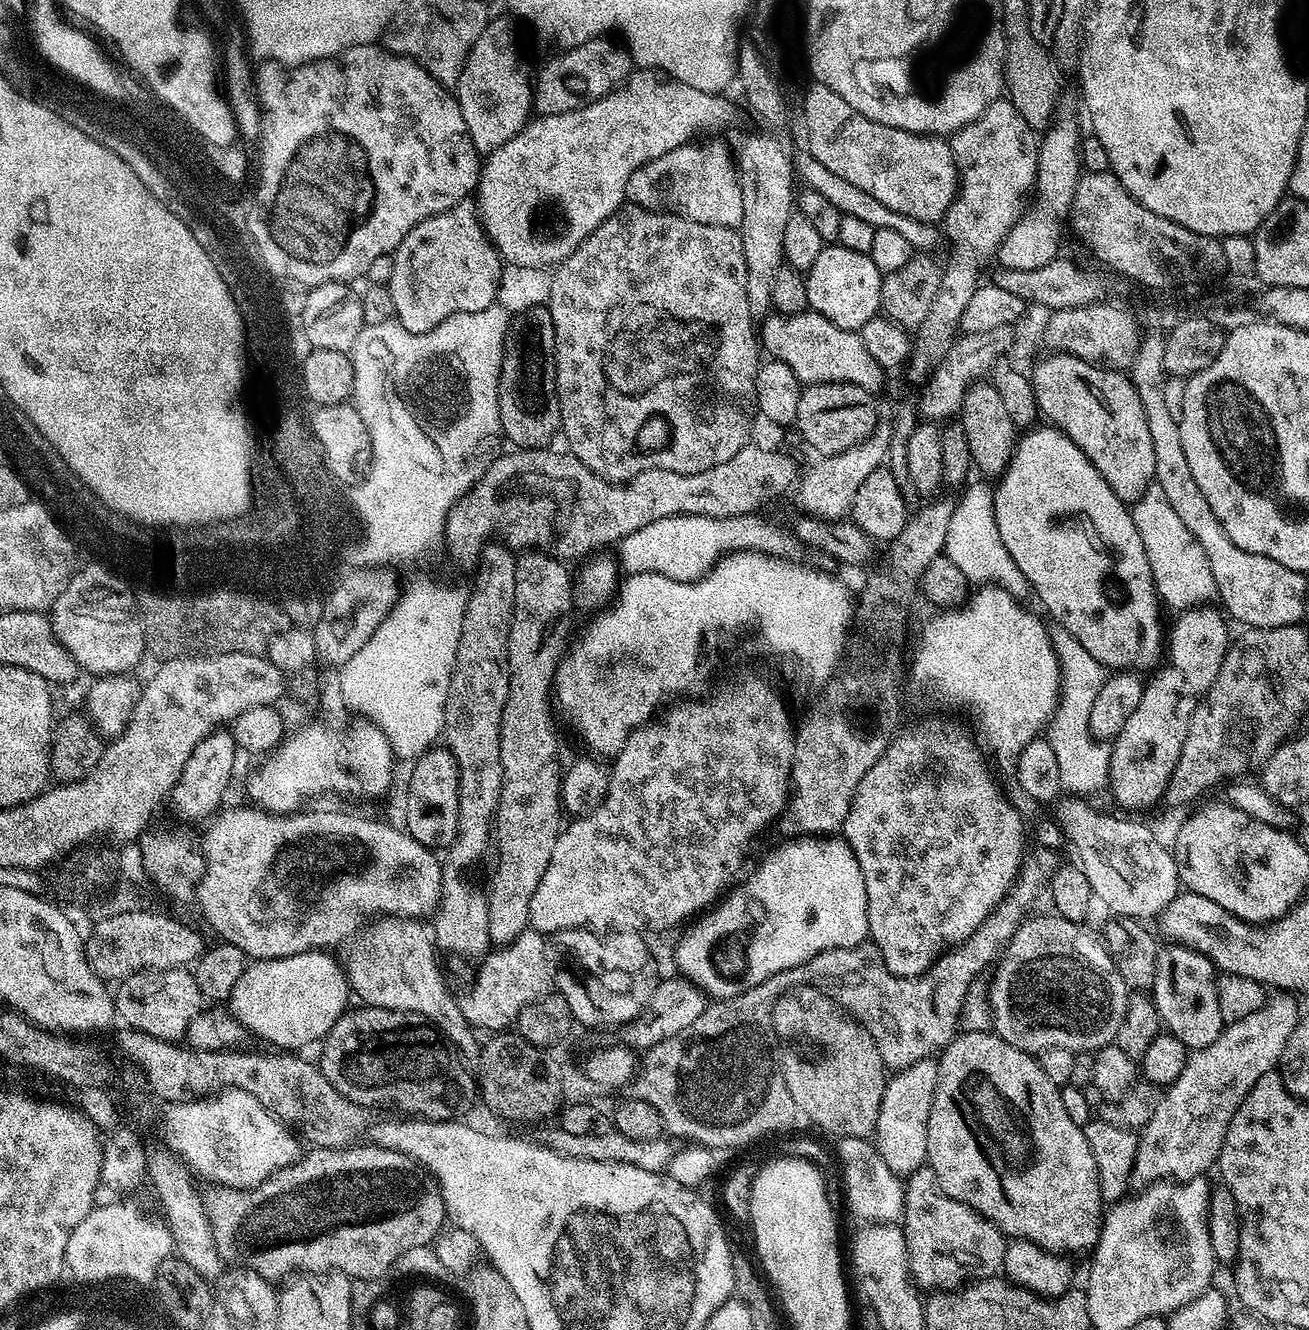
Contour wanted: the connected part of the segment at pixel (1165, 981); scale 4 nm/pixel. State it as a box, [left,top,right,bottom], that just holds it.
[1150,944,1226,1050]

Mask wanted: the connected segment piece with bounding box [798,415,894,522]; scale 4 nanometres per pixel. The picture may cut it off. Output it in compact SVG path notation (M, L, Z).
M881 415L876 421L876 429L863 444L854 446L837 456L825 456L819 461L821 464L814 465L809 472L807 469L798 484L801 508L799 511L817 520L835 522L845 519L851 513L854 494L858 494L858 486L862 486L862 482L866 482L869 474L874 474L874 470L885 467L893 434L893 417Z

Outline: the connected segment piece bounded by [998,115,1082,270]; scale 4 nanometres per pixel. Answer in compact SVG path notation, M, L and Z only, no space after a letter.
M1062 116L1053 119L1039 141L1040 153L1034 189L1036 205L1033 208L1031 205L1025 211L1000 244L999 267L1010 270L1038 270L1038 266L1046 266L1061 255L1060 219L1069 215L1082 175L1080 124L1072 116Z

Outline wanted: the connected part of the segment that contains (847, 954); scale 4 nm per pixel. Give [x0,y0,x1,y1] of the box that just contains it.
[814,850,1058,1070]

